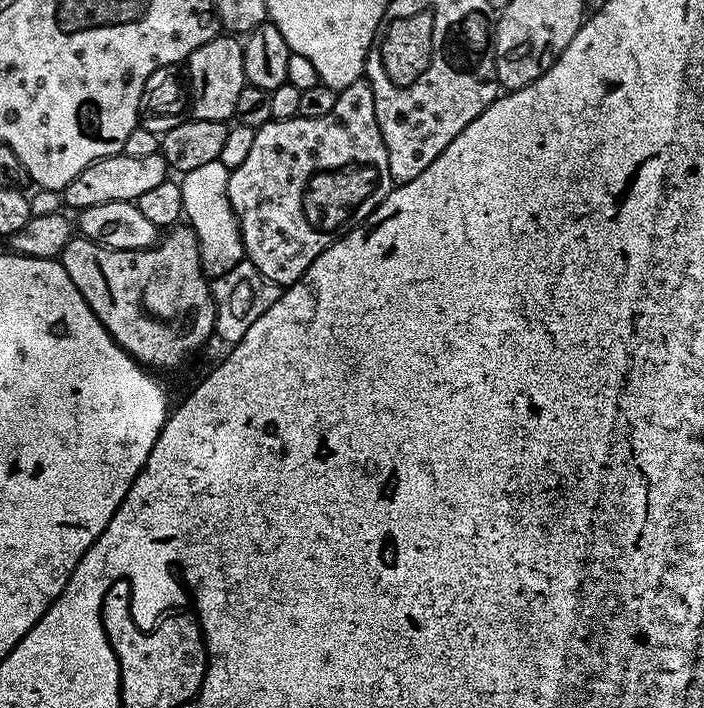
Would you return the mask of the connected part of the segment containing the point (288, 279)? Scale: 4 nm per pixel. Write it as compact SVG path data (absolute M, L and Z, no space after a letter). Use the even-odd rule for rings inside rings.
M361 78L350 86L339 89L334 110L323 118L306 118L295 116L289 120L266 121L264 125L256 129L254 143L250 151L246 153L246 159L242 166L231 169L228 173L228 197L230 206L236 212L236 219L240 222L240 233L244 243L244 255L263 274L265 280L281 286L296 284L306 274L306 270L327 250L336 240L342 239L352 228L357 228L376 207L390 195L394 187L394 181L390 174L390 162L386 158L386 146L382 142L382 130L378 130L378 114L374 114L374 90L368 85L367 79Z

